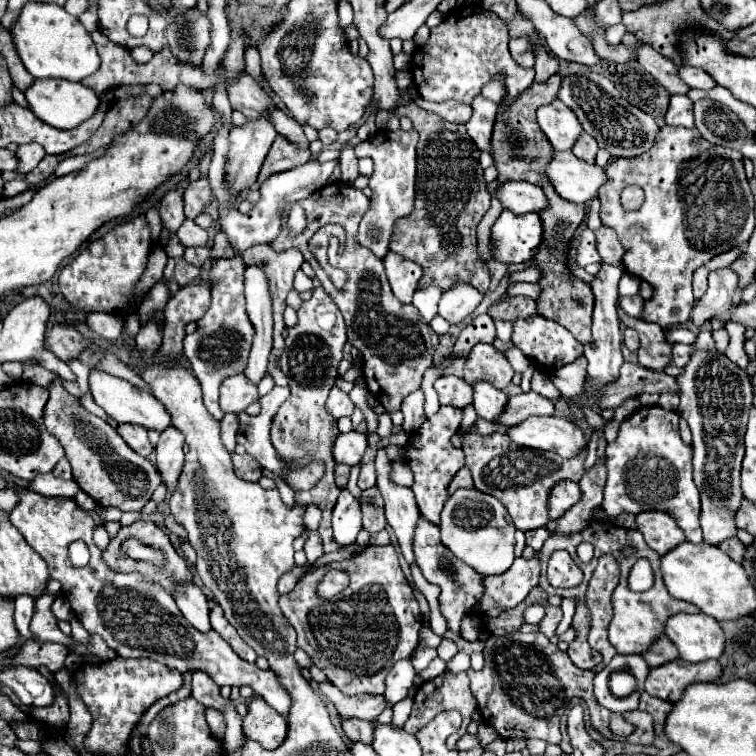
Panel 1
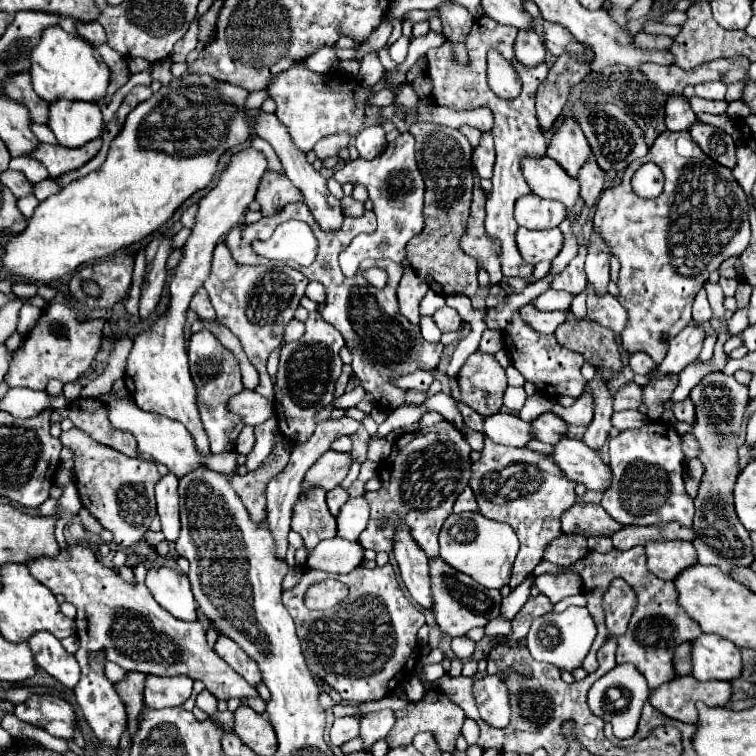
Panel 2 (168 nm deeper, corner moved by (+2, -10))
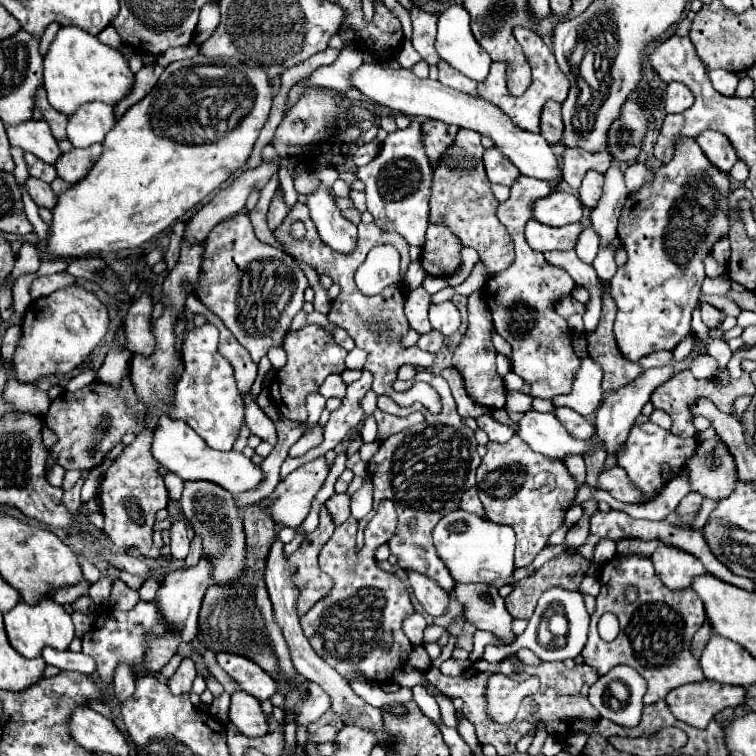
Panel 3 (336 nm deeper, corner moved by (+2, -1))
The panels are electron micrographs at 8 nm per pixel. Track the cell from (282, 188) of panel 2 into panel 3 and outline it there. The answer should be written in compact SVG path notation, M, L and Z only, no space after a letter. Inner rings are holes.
M275 193L273 199L271 199L271 205L269 205L269 213L267 213L267 223L269 223L269 229L273 231L275 227L281 225L281 221L284 220L288 213L285 199L283 199L283 193Z

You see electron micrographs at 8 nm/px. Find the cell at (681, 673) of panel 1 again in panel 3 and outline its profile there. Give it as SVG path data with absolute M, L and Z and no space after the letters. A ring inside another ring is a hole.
M703 679L699 683L687 683L667 693L665 701L669 711L693 727L705 729L715 713L725 707L741 705L745 689L737 685L725 685L719 681Z

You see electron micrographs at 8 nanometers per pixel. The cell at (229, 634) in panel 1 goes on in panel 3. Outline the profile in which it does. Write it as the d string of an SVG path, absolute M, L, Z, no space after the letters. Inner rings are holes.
M219 651L217 663L241 685L243 691L257 699L269 699L277 691L277 683L273 681L273 677L267 671L263 671L255 661L243 655Z

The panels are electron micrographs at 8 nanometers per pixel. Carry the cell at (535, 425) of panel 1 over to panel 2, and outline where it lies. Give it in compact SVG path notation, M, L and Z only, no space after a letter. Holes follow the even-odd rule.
M563 438L555 446L553 460L569 480L585 484L587 490L593 492L609 490L609 482L613 478L609 466L605 466L599 454L589 450L589 446L585 446L581 440Z

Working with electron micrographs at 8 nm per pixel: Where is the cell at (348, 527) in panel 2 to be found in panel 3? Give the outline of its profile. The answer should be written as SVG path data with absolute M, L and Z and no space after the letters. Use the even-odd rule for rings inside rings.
M365 483L359 491L351 495L351 515L355 519L363 519L371 511L371 503L373 503L373 485Z

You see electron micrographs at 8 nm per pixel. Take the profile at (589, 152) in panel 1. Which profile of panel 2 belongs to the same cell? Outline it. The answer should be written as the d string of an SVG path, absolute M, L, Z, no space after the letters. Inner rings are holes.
M593 158L581 168L579 172L579 184L581 184L581 190L579 190L579 196L581 200L585 202L585 206L595 206L597 204L597 198L601 196L601 192L605 190L605 172L597 166L597 162L593 162Z

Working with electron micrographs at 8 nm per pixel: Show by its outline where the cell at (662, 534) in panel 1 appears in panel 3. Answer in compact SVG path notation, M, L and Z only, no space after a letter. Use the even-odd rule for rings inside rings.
M659 545L651 555L651 561L655 565L655 573L669 589L685 589L691 585L695 575L705 573L705 567L695 555L673 545Z

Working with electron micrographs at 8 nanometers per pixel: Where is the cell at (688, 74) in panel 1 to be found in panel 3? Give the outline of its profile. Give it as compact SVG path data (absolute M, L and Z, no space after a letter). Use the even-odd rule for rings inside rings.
M723 69L709 71L709 81L721 95L733 95L739 83L739 77L735 73L725 73Z

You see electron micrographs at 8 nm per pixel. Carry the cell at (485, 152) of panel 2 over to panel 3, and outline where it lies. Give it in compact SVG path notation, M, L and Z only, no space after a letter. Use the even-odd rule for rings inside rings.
M497 145L485 149L483 163L485 163L485 171L487 171L487 177L491 183L501 183L501 185L509 187L519 177L517 167L501 153L501 149Z

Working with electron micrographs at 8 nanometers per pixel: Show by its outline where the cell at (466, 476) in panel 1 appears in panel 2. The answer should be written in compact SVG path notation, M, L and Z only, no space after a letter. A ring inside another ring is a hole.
M465 488L465 490L459 494L453 512L457 512L457 514L461 514L461 512L477 512L477 502L475 502L475 496L473 496L471 488Z

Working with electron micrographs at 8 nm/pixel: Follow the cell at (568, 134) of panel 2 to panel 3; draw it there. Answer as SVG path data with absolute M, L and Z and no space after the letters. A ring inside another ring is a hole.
M565 147L563 151L563 179L577 191L585 173L589 169L595 169L599 173L605 173L611 165L611 157L607 151L589 153L581 147Z

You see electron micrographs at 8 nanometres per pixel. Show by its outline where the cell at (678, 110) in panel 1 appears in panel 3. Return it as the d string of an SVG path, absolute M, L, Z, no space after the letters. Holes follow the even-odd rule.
M669 83L667 95L665 95L665 111L667 113L681 113L693 105L695 97L687 89L687 85L681 83Z

